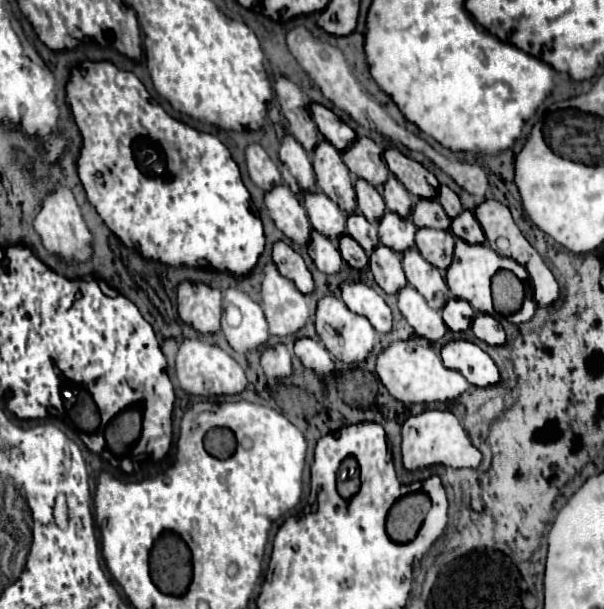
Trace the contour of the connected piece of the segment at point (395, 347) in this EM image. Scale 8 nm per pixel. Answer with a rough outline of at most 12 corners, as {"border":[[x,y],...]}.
{"border":[[392,343],[378,379],[404,405],[450,403],[470,387],[433,344]]}

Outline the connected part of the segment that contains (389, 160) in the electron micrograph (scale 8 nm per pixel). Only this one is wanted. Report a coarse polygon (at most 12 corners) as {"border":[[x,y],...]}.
{"border":[[384,151],[388,169],[418,199],[436,199],[440,183],[418,161]]}

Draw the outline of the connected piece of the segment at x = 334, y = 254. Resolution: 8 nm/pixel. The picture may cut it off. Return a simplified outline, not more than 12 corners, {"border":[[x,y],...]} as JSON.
{"border":[[312,231],[308,253],[318,271],[342,271],[340,249]]}

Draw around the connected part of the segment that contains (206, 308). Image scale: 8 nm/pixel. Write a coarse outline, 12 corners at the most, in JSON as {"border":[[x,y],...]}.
{"border":[[178,285],[178,315],[210,335],[220,331],[222,293]]}

